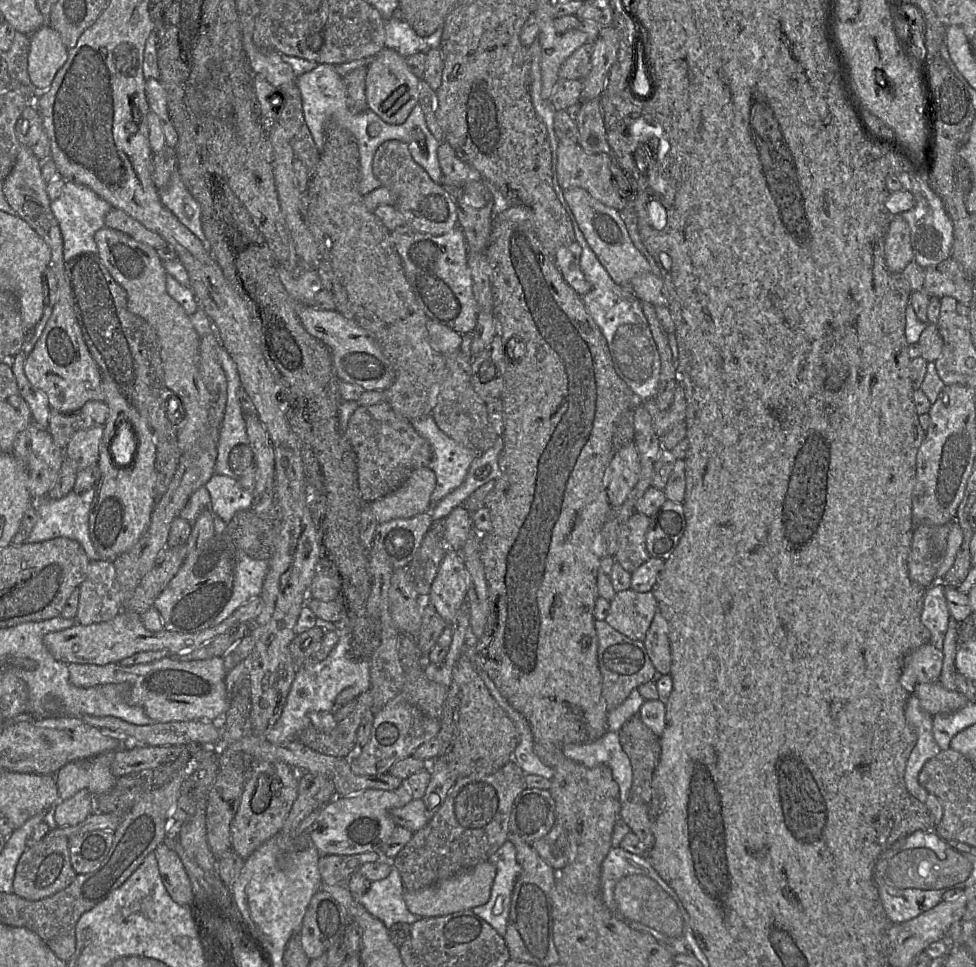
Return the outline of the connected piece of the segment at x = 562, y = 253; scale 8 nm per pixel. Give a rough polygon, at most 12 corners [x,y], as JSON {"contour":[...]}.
{"contour":[[581,247],[559,248],[555,264],[579,295],[591,286],[580,268]]}

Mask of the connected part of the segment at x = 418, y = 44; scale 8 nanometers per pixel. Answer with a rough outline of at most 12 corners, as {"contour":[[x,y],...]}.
{"contour":[[405,19],[385,21],[385,47],[405,58],[440,48],[443,26],[422,37]]}

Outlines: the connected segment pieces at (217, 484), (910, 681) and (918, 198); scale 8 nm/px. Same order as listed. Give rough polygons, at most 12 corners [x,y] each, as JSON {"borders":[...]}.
{"borders":[[[214,474],[205,484],[211,512],[226,524],[250,509],[237,479]],[[930,643],[904,659],[900,683],[910,694],[939,681],[943,651]],[[911,193],[899,215],[923,269],[951,255],[953,225],[943,203]]]}

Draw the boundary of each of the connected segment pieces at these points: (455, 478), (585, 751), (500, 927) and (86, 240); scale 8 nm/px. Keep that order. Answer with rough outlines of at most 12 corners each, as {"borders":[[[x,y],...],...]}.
{"borders":[[[432,414],[412,425],[432,449],[434,506],[464,482],[478,453]],[[619,732],[590,744],[565,744],[567,758],[589,768],[607,765],[630,800],[632,765]],[[507,839],[488,859],[497,869],[490,898],[471,909],[503,937],[521,872]],[[65,181],[50,208],[66,262],[98,254],[95,233],[112,206]]]}

